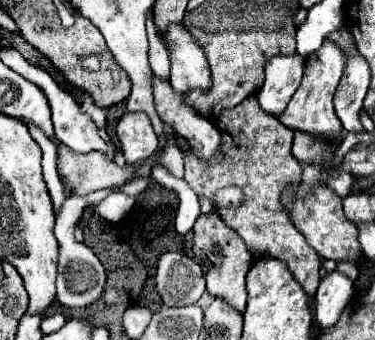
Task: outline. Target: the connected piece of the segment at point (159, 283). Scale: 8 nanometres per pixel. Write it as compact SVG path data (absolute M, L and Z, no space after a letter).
M162 253L156 269L156 289L168 307L192 305L204 293L202 265L184 253Z

